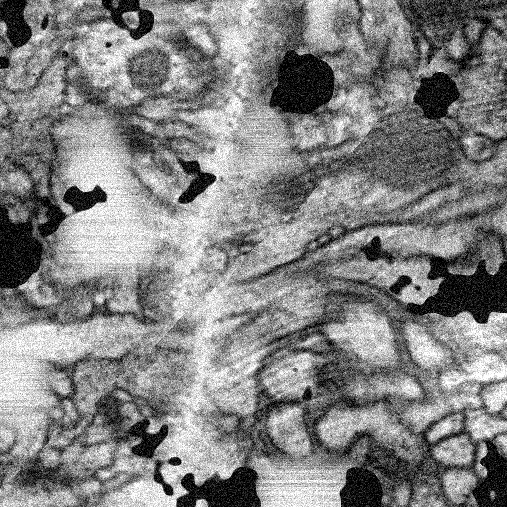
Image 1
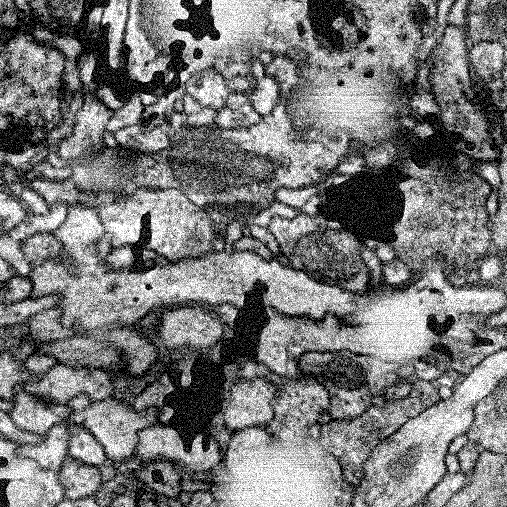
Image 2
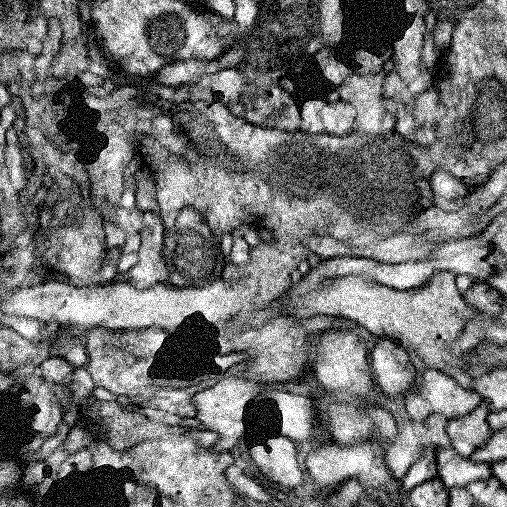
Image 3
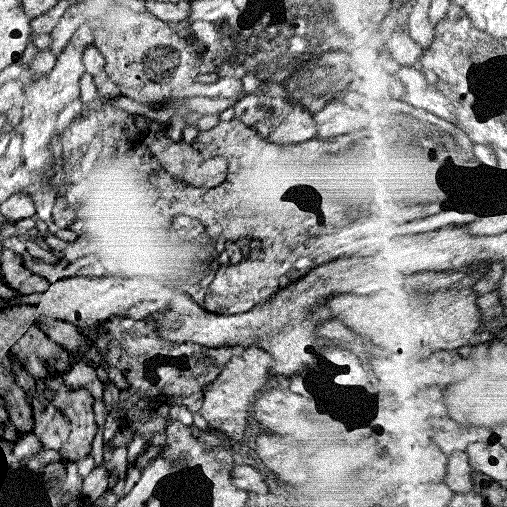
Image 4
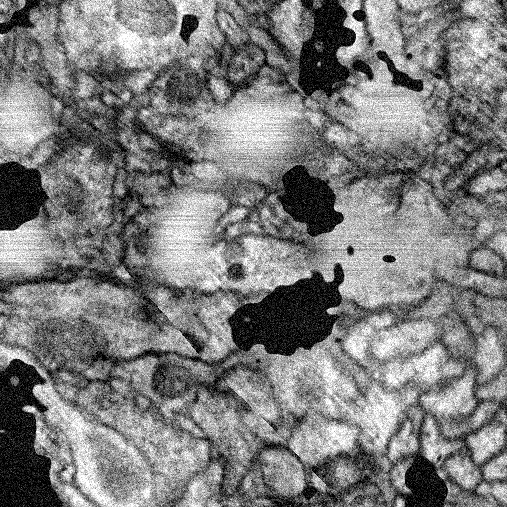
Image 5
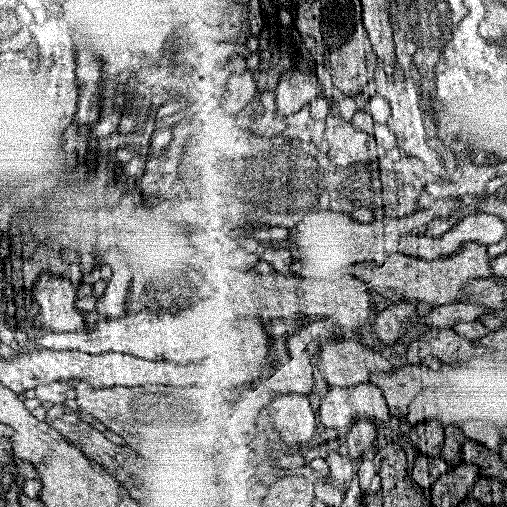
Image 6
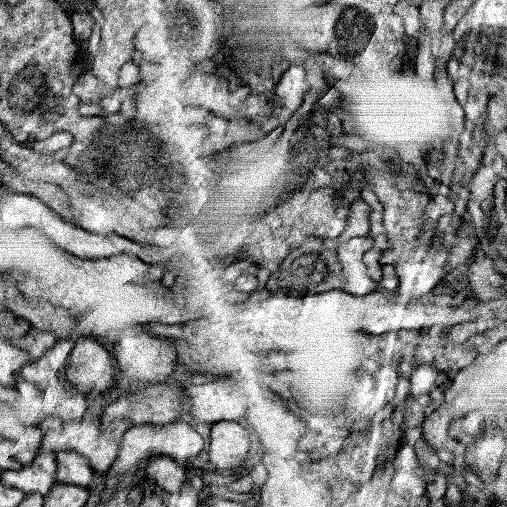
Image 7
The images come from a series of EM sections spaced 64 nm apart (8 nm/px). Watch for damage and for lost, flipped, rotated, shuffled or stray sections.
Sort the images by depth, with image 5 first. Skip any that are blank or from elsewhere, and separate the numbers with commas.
5, 2, 6, 7, 3, 1, 4

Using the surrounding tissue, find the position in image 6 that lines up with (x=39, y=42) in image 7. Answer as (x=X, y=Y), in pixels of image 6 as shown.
(x=471, y=82)

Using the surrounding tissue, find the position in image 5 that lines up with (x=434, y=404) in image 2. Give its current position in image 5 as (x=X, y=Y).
(x=84, y=409)

